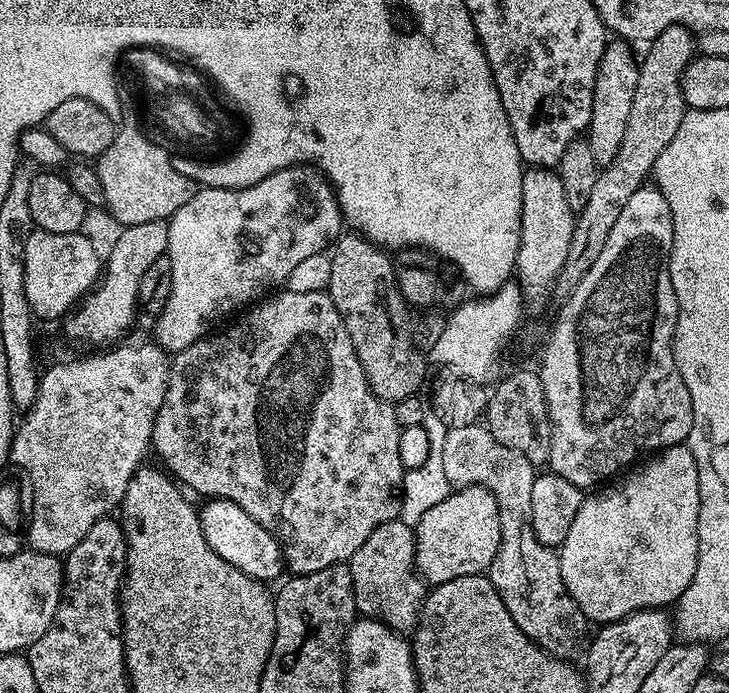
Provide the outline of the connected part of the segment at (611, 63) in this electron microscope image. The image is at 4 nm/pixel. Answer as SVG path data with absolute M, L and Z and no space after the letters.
M619 38L613 39L604 47L602 62L594 82L594 110L590 110L590 122L586 139L594 162L601 166L614 162L618 155L618 146L622 146L622 137L626 131L626 122L630 119L630 109L634 103L634 86L638 86L637 57L632 57L631 43Z

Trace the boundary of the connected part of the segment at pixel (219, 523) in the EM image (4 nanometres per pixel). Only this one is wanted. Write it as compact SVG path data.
M212 498L205 504L208 505L199 509L200 525L202 534L206 534L206 542L210 542L210 550L226 558L230 566L238 566L238 570L250 578L265 582L279 581L280 571L283 573L286 565L284 553L280 551L276 539L265 528L258 526L258 522L254 522L254 518L250 518L242 506L234 502Z

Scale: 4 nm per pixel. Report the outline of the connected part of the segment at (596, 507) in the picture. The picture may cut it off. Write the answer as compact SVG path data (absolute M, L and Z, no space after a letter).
M687 443L675 444L663 449L659 454L653 455L651 460L652 464L642 465L637 472L625 471L615 481L617 484L613 488L601 487L599 490L585 495L582 506L578 506L578 515L574 517L574 522L570 526L570 534L566 534L566 542L558 550L562 568L562 582L566 586L570 598L574 598L578 610L582 610L584 619L593 625L612 624L615 620L621 620L635 612L641 612L643 608L667 609L669 607L667 604L675 605L679 601L680 595L686 590L686 586L690 586L690 582L694 582L694 570L698 570L698 510L700 509L698 462L694 462L694 454L688 448Z

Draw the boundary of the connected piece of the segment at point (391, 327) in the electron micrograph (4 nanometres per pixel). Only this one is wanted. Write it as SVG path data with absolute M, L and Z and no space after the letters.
M356 232L341 235L335 241L330 255L332 261L330 262L328 297L334 302L346 326L346 334L350 334L350 342L354 342L358 362L362 362L362 370L366 374L370 390L379 400L389 402L417 395L421 391L419 388L424 384L424 375L427 374L429 365L426 363L425 353L417 350L412 341L410 315L408 316L410 305L404 301L398 290L393 257L385 249L371 243Z

